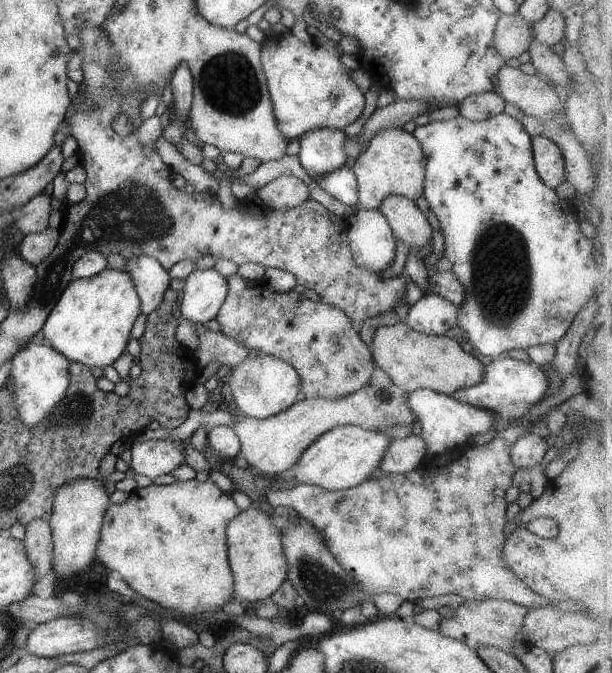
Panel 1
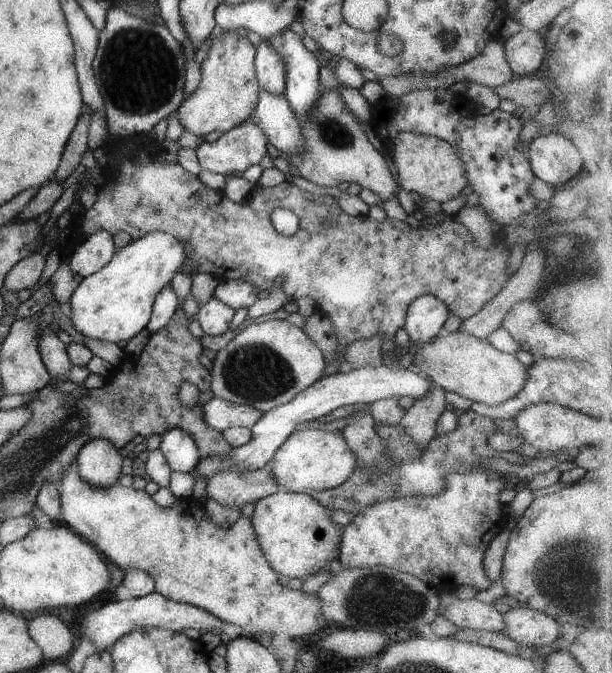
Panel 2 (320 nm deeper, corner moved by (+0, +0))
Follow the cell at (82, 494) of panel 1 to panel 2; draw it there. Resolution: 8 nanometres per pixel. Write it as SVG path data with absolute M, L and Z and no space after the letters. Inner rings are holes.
M89 439L76 454L77 472L83 482L94 487L108 487L121 473L121 455L109 439Z

